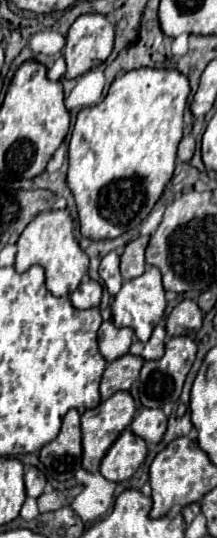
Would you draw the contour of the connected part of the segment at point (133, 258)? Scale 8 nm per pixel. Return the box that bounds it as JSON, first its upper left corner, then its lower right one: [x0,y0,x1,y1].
[120,237,150,281]

